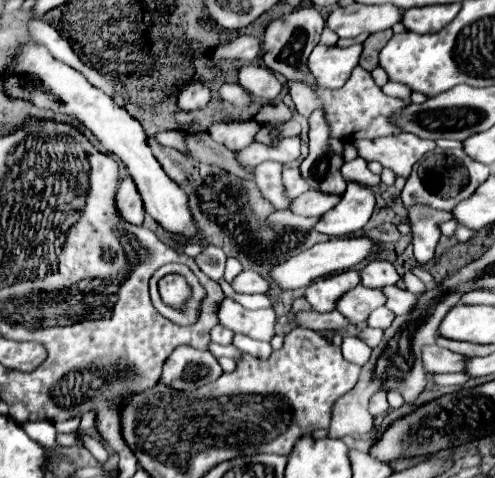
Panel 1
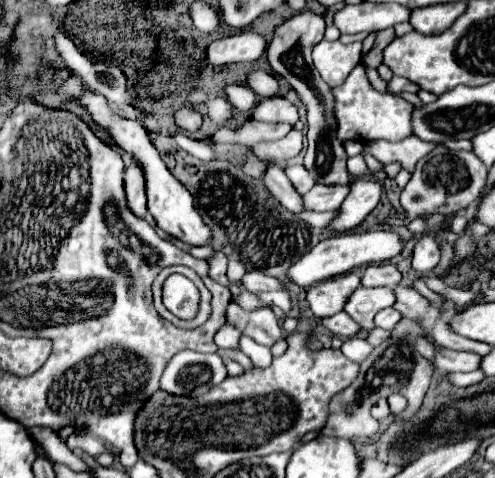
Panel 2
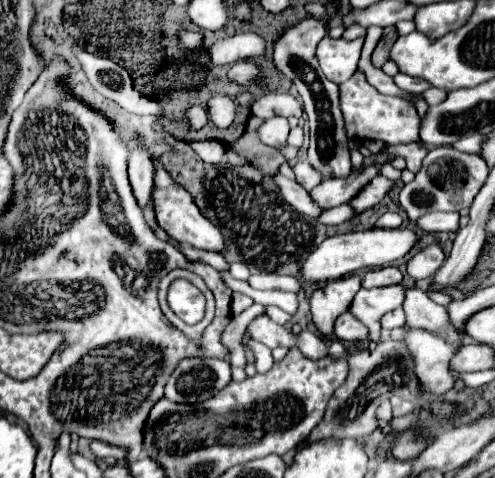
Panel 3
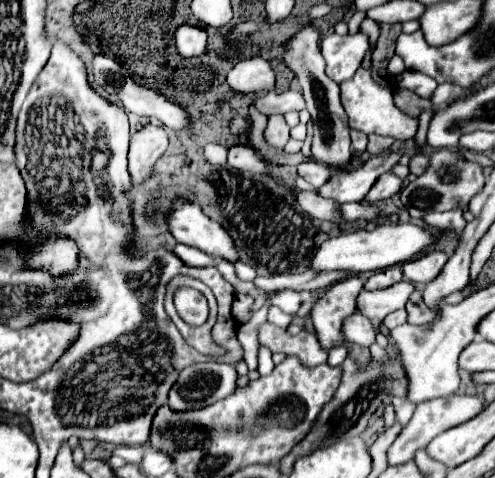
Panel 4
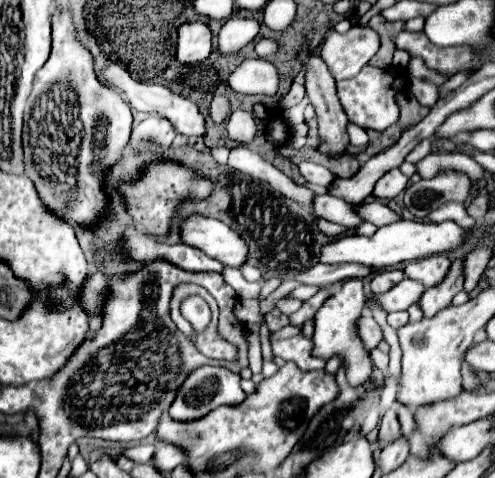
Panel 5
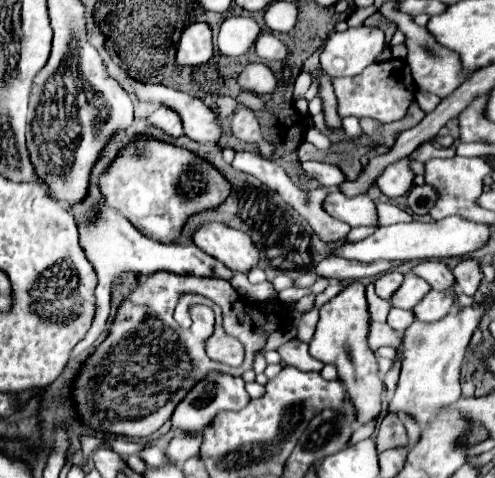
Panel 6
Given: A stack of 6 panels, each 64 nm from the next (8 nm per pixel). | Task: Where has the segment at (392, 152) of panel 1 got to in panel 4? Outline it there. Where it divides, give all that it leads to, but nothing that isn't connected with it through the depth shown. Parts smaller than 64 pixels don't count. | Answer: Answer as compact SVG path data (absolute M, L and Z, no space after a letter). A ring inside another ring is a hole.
M418 152L418 154L414 154L414 156L410 158L410 172L412 172L412 174L424 172L426 166L428 166L428 156L426 156L426 154Z

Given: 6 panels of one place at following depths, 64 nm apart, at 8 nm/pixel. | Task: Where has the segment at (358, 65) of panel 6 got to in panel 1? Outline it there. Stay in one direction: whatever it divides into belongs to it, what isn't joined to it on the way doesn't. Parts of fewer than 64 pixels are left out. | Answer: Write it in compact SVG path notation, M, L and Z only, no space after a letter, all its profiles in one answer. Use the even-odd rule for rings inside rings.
M318 44L308 58L308 70L314 76L316 86L330 90L344 86L354 66L358 66L360 52L362 44L352 44L348 48Z

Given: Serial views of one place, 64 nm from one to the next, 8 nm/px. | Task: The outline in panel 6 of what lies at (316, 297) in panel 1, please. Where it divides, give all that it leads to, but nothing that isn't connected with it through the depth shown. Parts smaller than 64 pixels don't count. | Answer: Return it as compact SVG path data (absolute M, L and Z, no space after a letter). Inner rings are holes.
M350 282L344 286L344 290L338 296L334 296L330 302L326 302L320 308L316 334L310 342L312 358L324 364L334 364L338 368L338 376L348 388L348 396L352 396L352 402L356 404L358 422L368 422L378 416L382 406L382 390L384 390L384 382L380 378L374 352L368 348L366 342L368 318L370 316L368 316L368 306L364 296L364 284Z

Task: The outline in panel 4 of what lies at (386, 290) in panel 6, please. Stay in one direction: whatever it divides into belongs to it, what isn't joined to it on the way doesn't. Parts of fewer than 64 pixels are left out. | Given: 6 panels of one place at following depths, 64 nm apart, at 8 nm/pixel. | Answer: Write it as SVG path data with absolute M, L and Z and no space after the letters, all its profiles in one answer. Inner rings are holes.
M390 266L390 268L384 268L380 272L374 272L370 278L366 278L364 282L364 288L366 290L378 290L378 288L388 288L396 282L402 280L402 270L396 268L396 266Z

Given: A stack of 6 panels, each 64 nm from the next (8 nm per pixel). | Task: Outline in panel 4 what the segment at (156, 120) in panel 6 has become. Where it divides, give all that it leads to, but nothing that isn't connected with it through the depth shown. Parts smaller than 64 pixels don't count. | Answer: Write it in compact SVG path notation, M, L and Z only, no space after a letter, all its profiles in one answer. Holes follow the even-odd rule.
M152 124L144 126L140 132L132 136L128 168L134 186L144 184L154 174L154 164L164 154L166 146L168 146L168 134Z

